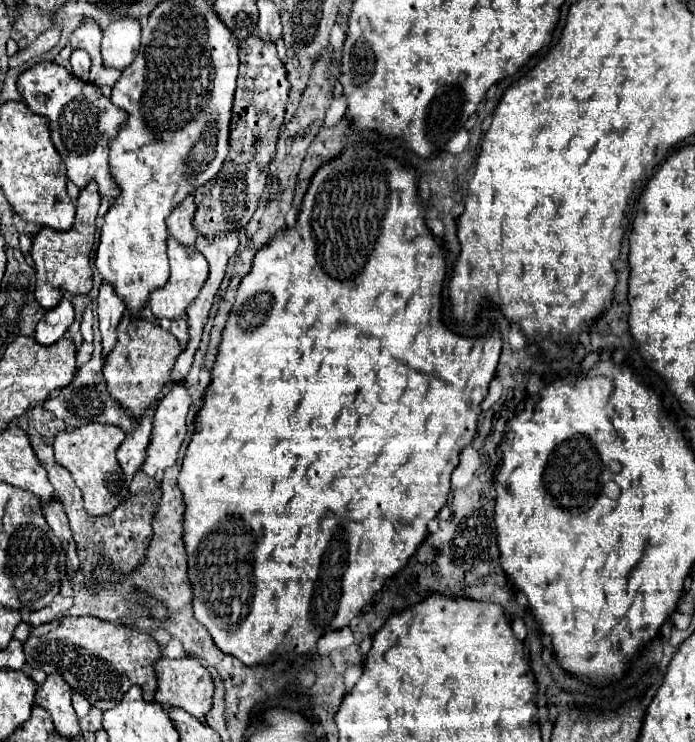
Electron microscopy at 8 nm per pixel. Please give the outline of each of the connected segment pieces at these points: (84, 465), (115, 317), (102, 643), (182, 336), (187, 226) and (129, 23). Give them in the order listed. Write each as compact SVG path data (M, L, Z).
M85 424L81 428L73 428L69 432L59 432L55 436L55 460L67 468L77 484L77 488L83 492L85 510L91 516L103 516L115 510L119 502L127 498L127 484L125 476L121 474L121 468L117 466L115 452L125 440L125 432L117 426L105 426L105 424Z
M101 286L97 296L97 314L99 314L99 330L101 330L101 346L103 346L103 358L109 356L109 352L117 344L117 326L125 314L125 306L121 306L121 300L109 290L109 286Z
M65 616L61 620L53 620L43 626L35 626L31 636L23 644L23 650L27 656L27 664L31 668L43 670L45 674L61 674L65 682L73 688L73 692L81 694L91 706L103 712L109 708L115 708L121 702L123 694L133 684L143 688L143 698L147 702L153 700L155 690L157 690L157 674L153 666L157 664L157 658L161 658L159 644L149 634L143 634L141 630L119 626L119 624L113 624L113 622L95 618L95 616Z
M181 318L177 322L171 322L171 332L183 346L189 342L189 332L187 332L187 320L185 318Z
M189 196L167 218L169 234L183 246L193 246L193 242L197 238L197 230L191 226L193 214L195 214L195 200L193 200L193 196Z
M123 18L109 24L103 30L103 44L101 44L103 66L123 70L137 56L139 42L141 42L141 28L137 20Z

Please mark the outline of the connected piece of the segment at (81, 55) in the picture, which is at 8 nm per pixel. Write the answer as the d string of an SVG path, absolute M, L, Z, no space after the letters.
M75 50L71 54L71 66L73 66L73 74L75 76L81 76L81 74L89 72L89 68L91 68L89 54L85 54L85 50Z

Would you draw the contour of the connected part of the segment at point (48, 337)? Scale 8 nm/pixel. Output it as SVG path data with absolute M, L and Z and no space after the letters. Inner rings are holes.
M63 298L55 308L45 312L43 320L39 320L37 330L35 330L35 340L43 346L55 344L59 338L65 336L73 320L75 320L73 304L67 298Z

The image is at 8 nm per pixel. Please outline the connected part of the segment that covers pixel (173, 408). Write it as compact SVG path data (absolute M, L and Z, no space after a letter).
M175 382L169 394L157 404L153 416L153 432L147 448L145 466L141 468L145 474L155 476L159 472L159 464L167 458L177 460L177 454L167 454L165 450L177 450L186 433L186 418L191 406L191 394L185 382Z

